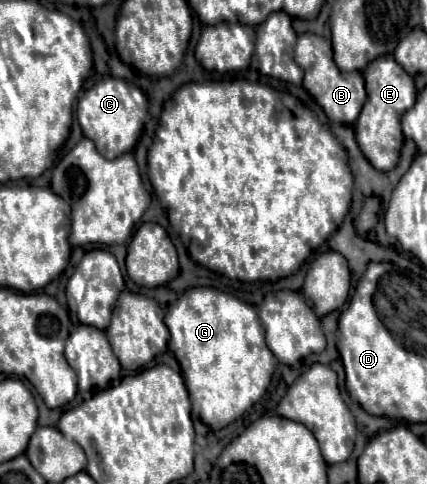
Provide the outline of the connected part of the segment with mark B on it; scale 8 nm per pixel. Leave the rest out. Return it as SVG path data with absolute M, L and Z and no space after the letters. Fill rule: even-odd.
M303 33L297 37L295 43L295 59L305 71L303 75L303 87L317 99L317 103L323 107L327 117L331 121L343 123L343 125L353 125L361 113L361 107L367 99L365 89L363 89L363 77L359 71L353 73L343 73L335 61L333 61L333 49L331 43L325 41L319 35L313 33Z

